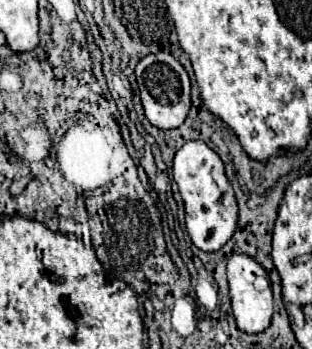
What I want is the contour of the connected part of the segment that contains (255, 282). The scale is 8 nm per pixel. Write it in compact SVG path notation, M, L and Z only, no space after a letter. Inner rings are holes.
M233 255L227 261L227 279L229 279L229 295L235 323L245 333L261 333L269 327L273 315L273 293L271 283L265 269L251 259L249 255Z

